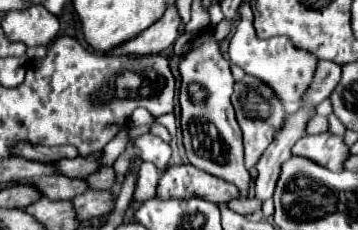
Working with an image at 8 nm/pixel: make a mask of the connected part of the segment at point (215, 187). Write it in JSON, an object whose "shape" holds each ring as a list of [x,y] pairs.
{"shape":[[[180,165],[180,167],[168,167],[162,173],[158,181],[156,197],[158,199],[200,197],[212,203],[222,203],[236,199],[238,189],[194,165]]]}

